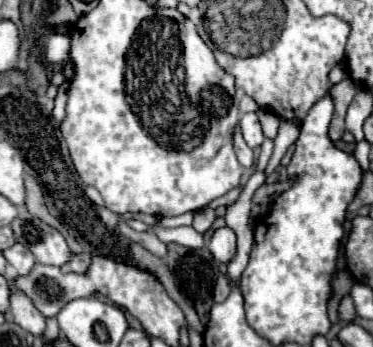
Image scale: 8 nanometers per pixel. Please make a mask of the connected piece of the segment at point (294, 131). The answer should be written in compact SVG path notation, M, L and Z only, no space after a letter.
M283 120L281 126L279 126L279 134L275 138L275 150L273 150L273 156L271 156L271 160L269 160L267 168L265 168L265 174L271 174L279 166L279 162L285 156L287 148L297 138L299 138L299 120Z

